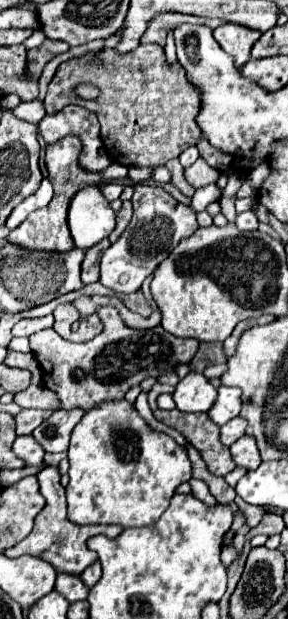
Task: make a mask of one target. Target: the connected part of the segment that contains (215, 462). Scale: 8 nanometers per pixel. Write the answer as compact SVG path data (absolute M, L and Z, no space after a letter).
M178 409L172 411L154 411L158 421L164 421L168 427L174 427L180 431L188 443L192 443L200 453L214 475L226 475L230 473L236 465L232 463L230 449L222 445L220 441L220 427L208 417L208 413L182 413Z

